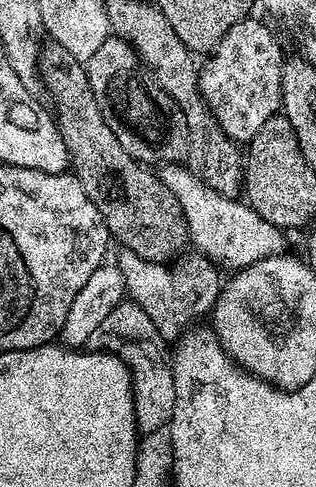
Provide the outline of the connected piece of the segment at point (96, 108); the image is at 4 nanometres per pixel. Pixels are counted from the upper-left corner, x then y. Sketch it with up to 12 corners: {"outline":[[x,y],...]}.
{"outline":[[38,59],[72,174],[125,250],[187,250],[180,201],[108,129],[85,66]]}

